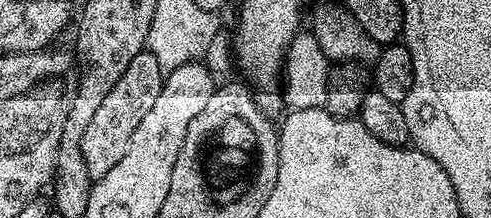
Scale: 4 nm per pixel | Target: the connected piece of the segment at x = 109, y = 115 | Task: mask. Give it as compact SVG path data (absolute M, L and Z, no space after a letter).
M147 49L141 50L133 58L132 64L128 64L124 76L120 76L120 80L116 80L112 92L108 92L108 96L104 96L104 101L100 103L100 108L96 108L96 113L92 115L88 129L84 131L84 140L82 141L84 164L88 164L88 176L91 180L108 176L110 169L116 168L116 164L120 164L120 156L124 156L124 152L128 152L132 132L136 132L136 127L152 108L156 96L160 96L163 77L164 73L156 57Z

